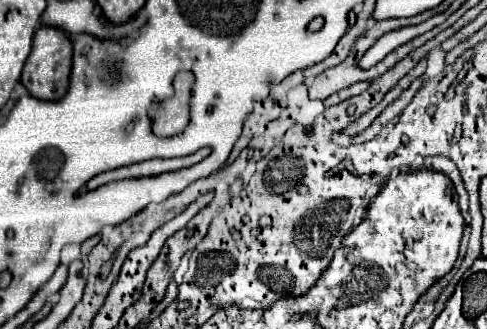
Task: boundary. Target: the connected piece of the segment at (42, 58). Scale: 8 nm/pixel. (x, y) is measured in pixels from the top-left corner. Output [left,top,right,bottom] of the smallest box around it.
[21,26,71,100]

